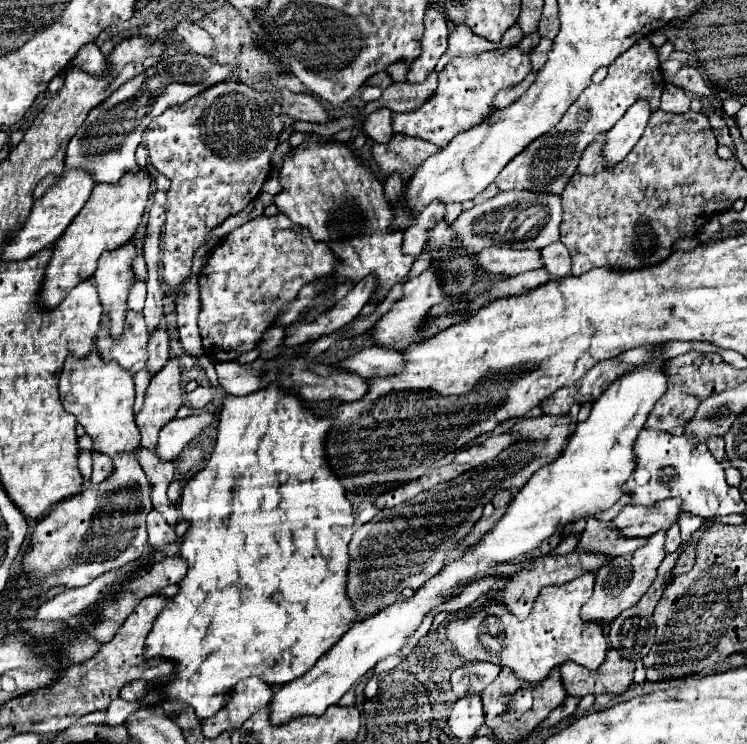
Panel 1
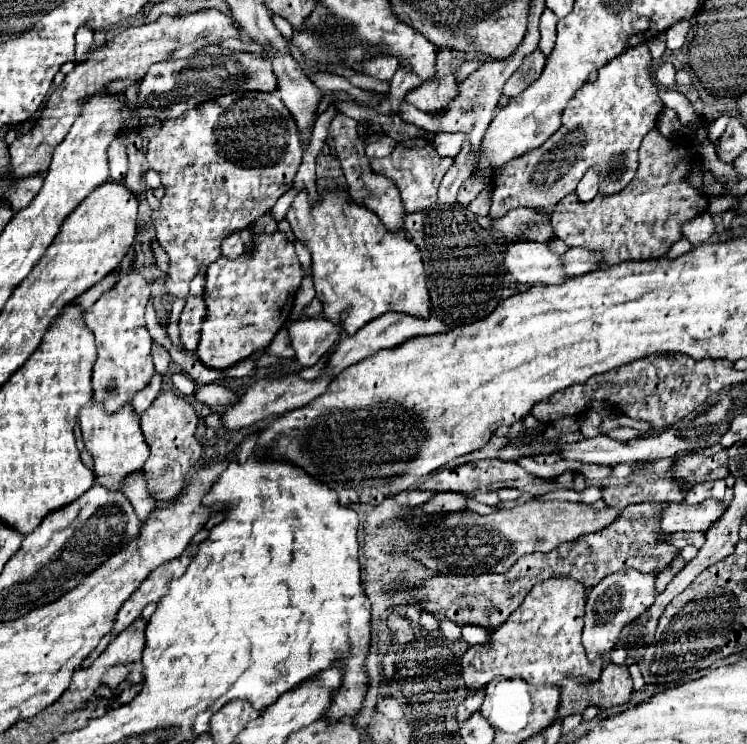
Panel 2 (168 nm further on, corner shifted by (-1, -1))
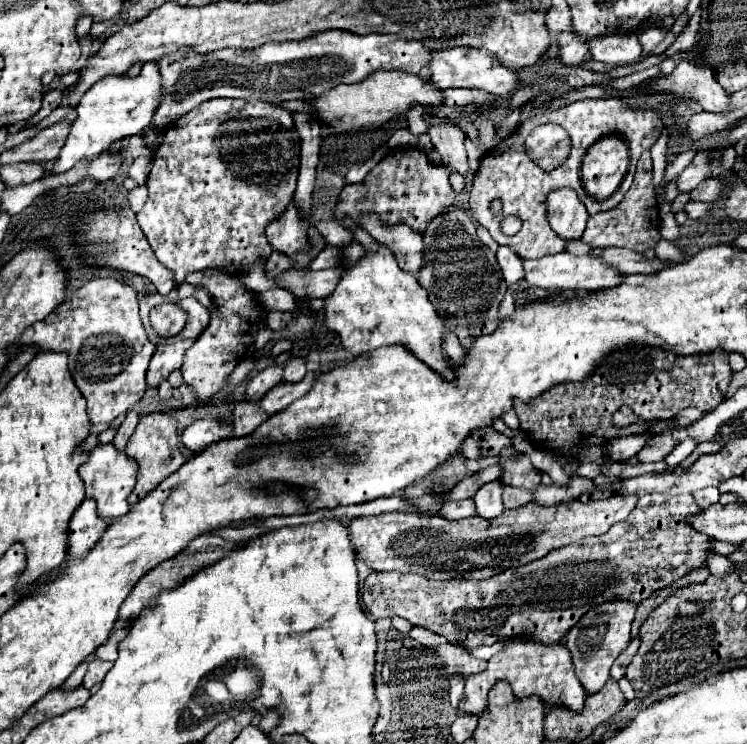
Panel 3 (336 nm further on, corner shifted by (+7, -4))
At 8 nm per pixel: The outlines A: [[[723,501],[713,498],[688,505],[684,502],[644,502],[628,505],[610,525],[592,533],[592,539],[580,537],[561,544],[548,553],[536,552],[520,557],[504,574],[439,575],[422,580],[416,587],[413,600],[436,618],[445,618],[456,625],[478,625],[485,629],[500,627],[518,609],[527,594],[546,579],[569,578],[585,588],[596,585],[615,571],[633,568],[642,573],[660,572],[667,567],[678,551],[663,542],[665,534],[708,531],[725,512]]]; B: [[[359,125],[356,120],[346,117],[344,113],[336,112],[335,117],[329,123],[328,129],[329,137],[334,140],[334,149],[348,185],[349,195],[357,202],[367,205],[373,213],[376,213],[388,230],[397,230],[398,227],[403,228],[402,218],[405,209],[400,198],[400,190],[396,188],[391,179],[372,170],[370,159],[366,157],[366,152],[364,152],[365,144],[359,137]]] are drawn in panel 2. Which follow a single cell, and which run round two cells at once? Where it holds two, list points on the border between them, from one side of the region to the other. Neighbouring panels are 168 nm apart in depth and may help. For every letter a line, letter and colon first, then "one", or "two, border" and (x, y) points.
A: two, border (666, 503), (660, 509), (657, 526), (664, 534)
B: one

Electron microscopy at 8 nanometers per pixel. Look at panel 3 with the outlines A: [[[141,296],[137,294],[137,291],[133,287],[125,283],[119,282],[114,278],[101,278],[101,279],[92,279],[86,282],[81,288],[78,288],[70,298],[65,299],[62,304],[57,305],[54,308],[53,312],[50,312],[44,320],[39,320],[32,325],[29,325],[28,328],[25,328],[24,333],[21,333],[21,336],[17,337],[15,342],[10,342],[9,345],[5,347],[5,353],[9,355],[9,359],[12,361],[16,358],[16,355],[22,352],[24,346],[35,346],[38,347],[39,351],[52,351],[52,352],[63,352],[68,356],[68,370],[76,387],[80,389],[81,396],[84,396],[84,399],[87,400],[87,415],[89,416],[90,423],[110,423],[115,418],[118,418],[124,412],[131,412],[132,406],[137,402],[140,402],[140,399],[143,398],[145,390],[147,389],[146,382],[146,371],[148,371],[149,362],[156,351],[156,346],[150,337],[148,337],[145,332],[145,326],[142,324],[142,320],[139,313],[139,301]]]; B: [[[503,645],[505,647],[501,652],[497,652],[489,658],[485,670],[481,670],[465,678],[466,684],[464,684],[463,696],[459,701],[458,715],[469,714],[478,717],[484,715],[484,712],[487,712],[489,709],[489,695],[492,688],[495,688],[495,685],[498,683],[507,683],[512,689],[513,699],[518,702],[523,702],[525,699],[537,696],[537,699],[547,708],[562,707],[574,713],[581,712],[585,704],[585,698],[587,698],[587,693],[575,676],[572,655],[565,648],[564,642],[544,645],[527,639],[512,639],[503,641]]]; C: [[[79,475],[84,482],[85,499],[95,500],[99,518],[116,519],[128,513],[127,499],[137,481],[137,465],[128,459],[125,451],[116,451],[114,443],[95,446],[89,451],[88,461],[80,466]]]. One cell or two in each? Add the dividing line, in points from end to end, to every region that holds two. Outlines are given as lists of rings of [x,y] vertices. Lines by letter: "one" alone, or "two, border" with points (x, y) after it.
A: one
B: one
C: one

